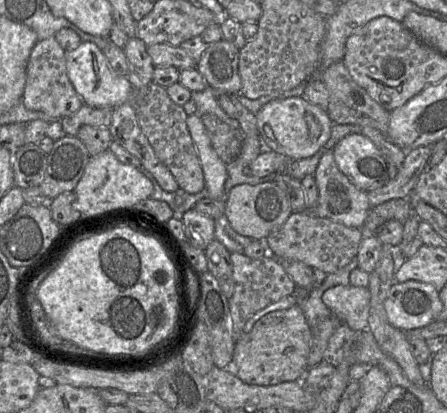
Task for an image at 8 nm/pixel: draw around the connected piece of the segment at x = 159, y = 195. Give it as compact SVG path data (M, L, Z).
M142 166L138 169L151 181L153 185L153 193L151 198L154 200L166 202L174 212L173 218L181 218L183 213L192 209L198 201L204 198L209 198L208 192L205 188L196 194L188 194L181 188L175 192L166 192L159 186L157 180L148 170Z

